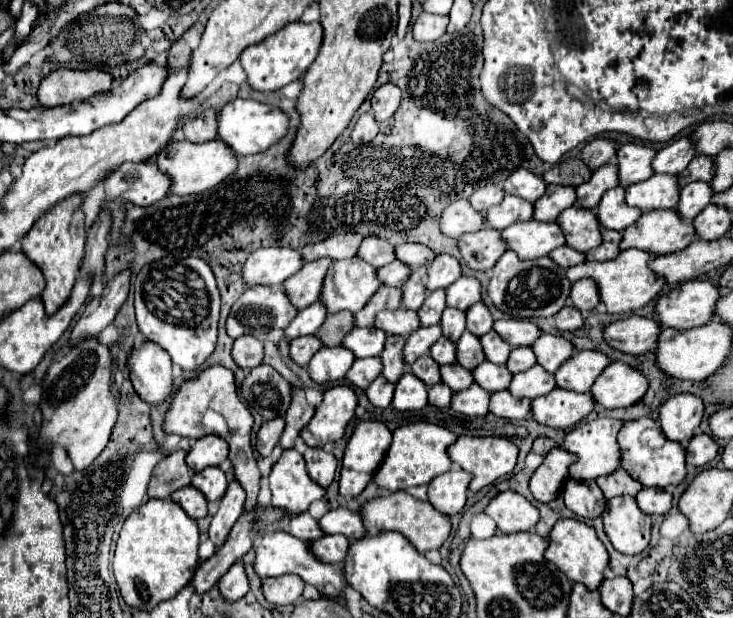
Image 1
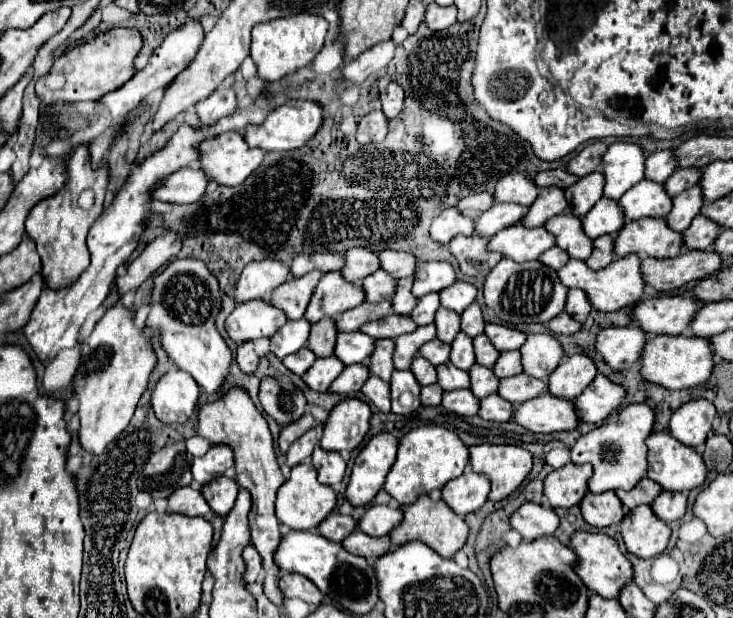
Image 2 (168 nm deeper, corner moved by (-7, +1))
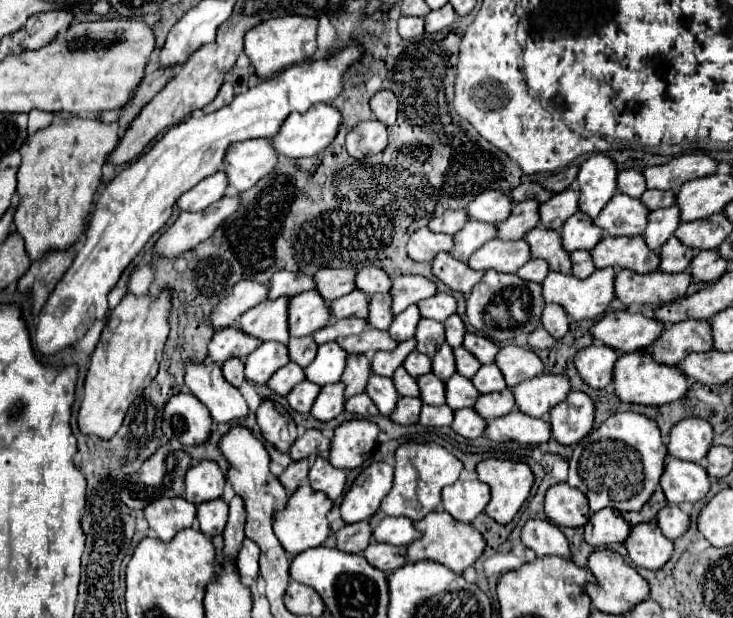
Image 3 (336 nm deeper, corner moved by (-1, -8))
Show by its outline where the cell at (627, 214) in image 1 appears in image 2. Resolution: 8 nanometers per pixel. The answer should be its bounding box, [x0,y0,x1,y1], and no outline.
[583,198,621,238]

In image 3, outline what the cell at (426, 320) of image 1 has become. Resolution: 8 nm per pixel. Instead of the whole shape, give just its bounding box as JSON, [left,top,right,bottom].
[389,305,421,341]

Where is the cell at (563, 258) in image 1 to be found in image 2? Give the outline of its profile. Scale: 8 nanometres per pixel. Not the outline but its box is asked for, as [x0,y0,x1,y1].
[539,246,569,270]

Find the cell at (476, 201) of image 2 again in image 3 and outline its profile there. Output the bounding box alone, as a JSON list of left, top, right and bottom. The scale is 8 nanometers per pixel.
[429,211,467,235]

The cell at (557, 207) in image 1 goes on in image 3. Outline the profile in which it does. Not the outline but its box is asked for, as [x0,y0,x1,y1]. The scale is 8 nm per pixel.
[499,199,539,239]

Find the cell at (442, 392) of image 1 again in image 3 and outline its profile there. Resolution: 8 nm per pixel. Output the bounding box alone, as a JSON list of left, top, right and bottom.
[391,397,423,425]

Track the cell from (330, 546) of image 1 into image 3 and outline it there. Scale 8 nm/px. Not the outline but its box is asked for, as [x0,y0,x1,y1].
[363,543,405,575]

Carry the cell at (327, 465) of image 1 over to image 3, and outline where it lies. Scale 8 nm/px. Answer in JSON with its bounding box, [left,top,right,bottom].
[309,457,345,499]

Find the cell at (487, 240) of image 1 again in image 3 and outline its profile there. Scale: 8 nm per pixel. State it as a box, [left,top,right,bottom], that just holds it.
[433,253,483,293]

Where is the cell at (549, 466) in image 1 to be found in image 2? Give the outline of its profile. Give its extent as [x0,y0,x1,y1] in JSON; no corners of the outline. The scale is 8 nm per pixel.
[545,464,591,508]

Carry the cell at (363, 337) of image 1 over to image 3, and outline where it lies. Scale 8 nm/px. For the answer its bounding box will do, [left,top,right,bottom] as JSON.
[305,341,347,385]

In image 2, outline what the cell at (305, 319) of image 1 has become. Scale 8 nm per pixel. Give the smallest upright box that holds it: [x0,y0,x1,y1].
[271,318,309,360]

